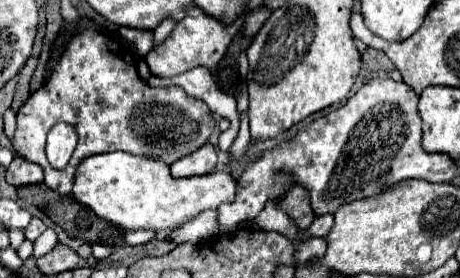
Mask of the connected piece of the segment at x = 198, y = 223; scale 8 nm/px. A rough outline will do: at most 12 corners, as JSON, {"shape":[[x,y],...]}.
{"shape":[[204,210],[200,218],[174,230],[176,244],[204,242],[218,234],[218,210]]}

